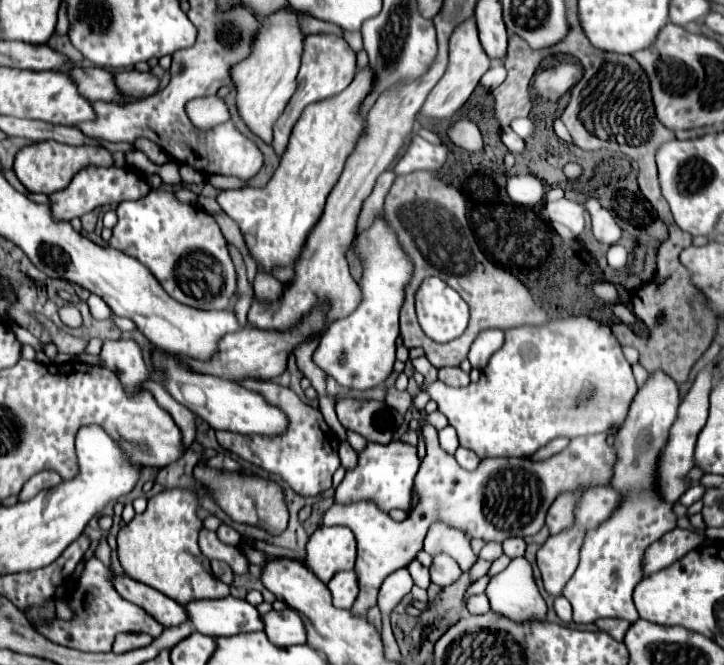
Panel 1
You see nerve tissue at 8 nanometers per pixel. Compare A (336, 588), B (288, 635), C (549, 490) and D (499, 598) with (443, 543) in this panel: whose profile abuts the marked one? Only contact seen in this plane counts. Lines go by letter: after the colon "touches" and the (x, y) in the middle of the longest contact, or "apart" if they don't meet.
A: apart
B: apart
C: touches (448, 527)
D: apart

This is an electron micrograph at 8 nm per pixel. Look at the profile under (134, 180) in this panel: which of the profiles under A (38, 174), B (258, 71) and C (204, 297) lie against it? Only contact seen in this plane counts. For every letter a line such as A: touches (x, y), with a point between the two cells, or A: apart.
A: touches (77, 173)
B: apart
C: touches (132, 200)

